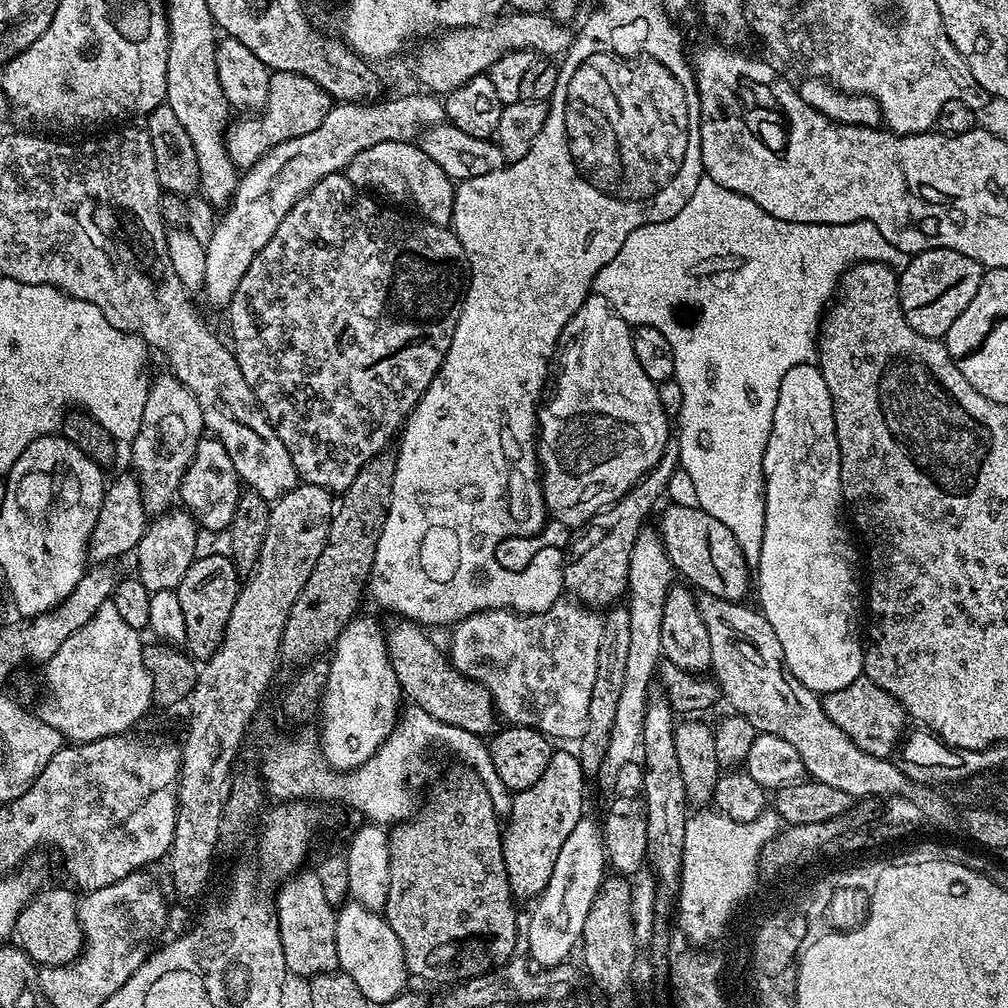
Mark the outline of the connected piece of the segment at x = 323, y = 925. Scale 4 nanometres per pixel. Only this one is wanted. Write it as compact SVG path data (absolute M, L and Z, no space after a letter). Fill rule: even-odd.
M304 868L285 880L274 896L283 957L289 972L310 978L318 973L333 972L339 965L336 948L336 916L333 904L323 893L316 872Z

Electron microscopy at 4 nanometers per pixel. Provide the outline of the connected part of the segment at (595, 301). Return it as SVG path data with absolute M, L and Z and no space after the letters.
M588 295L578 314L564 328L566 343L558 356L560 377L548 408L538 412L538 455L542 465L547 515L568 528L579 529L593 516L620 500L662 458L670 442L670 418L658 402L657 381L651 380L634 354L633 329L606 298Z

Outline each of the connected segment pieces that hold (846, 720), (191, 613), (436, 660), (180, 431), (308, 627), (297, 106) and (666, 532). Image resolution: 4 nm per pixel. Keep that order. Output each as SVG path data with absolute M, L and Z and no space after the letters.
M861 678L850 682L850 686L842 690L827 693L822 703L830 722L834 722L834 726L838 726L838 730L842 730L842 734L846 734L846 738L866 754L888 758L895 748L897 751L906 732L906 713L903 706L873 680Z
M200 554L190 566L190 570L186 570L186 578L182 578L180 585L174 589L182 606L182 615L186 618L184 644L193 660L205 662L218 650L230 619L230 610L234 610L236 596L240 593L241 583L241 577L231 555Z
M403 618L395 622L397 624L387 625L386 639L390 666L394 666L394 674L400 683L401 693L407 699L409 696L412 699L409 701L415 707L426 710L426 714L438 718L438 722L470 730L478 737L483 737L484 732L491 733L497 727L496 712L498 713L498 705L491 687L458 671L446 655L445 649L443 652L424 633L427 631L421 625Z
M171 374L160 376L157 380L155 377L142 410L142 426L130 441L132 464L136 467L134 475L140 482L144 508L148 513L167 512L177 503L180 483L205 432L202 406L198 406L198 398L194 398L192 391Z
M385 450L373 456L358 472L358 478L339 497L332 513L332 523L328 525L328 537L318 562L302 594L294 602L286 618L286 626L280 643L280 658L285 665L307 665L315 661L318 652L327 653L340 637L340 631L357 613L360 599L365 599L368 577L374 566L374 550L378 550L378 538L390 510L390 498L394 494L394 470L396 458Z
M272 72L267 107L259 114L248 114L230 128L230 151L237 169L253 168L271 148L295 136L318 130L322 118L334 106L333 97L324 85L302 72Z
M669 503L667 507L660 516L658 531L675 571L680 576L684 575L689 580L685 581L701 593L720 600L743 601L748 588L750 592L753 587L754 576L751 571L748 573L750 562L744 557L734 534L722 522L718 522L714 514L706 514L706 510L699 507L674 503Z

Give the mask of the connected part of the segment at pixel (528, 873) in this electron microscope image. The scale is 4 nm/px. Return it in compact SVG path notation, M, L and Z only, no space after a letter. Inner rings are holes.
M556 750L553 751L542 778L511 797L512 813L508 820L506 816L506 827L502 835L506 874L513 897L535 898L540 895L546 882L550 882L558 850L562 850L562 842L566 842L570 830L574 830L574 826L578 826L578 822L585 815L584 780L586 773L580 765L579 755L575 751Z

